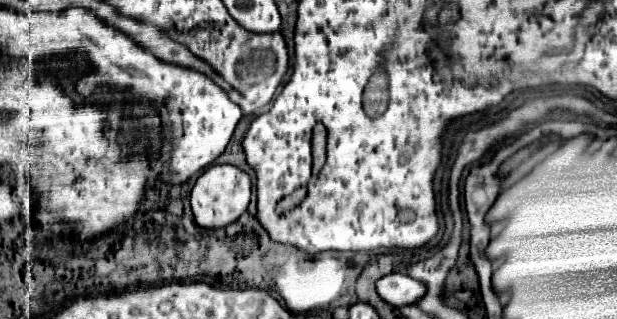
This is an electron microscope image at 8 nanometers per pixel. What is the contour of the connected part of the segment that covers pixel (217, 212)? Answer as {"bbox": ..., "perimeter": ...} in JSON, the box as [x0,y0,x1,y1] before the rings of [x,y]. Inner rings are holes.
{"bbox":[191,164,251,230],"perimeter":[[[231,164],[211,166],[197,178],[191,190],[191,210],[193,210],[195,222],[201,228],[215,230],[235,222],[247,210],[249,198],[251,198],[251,178],[243,170]]]}

